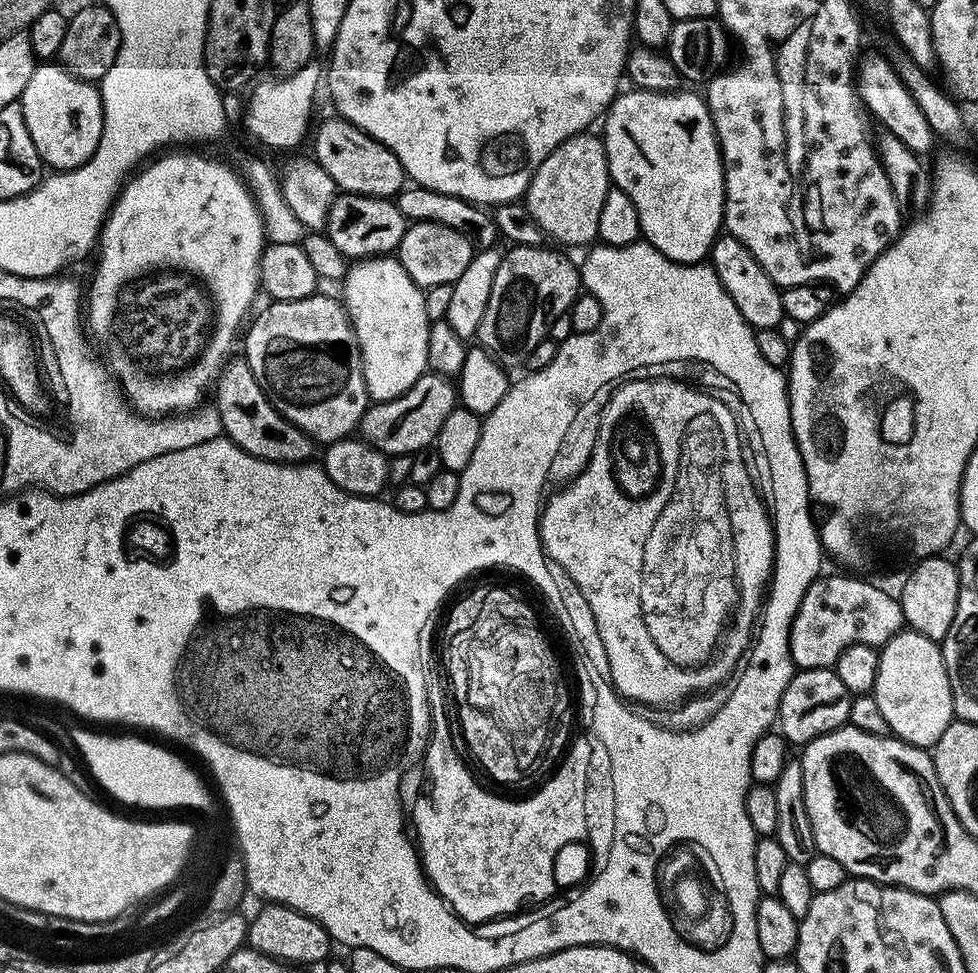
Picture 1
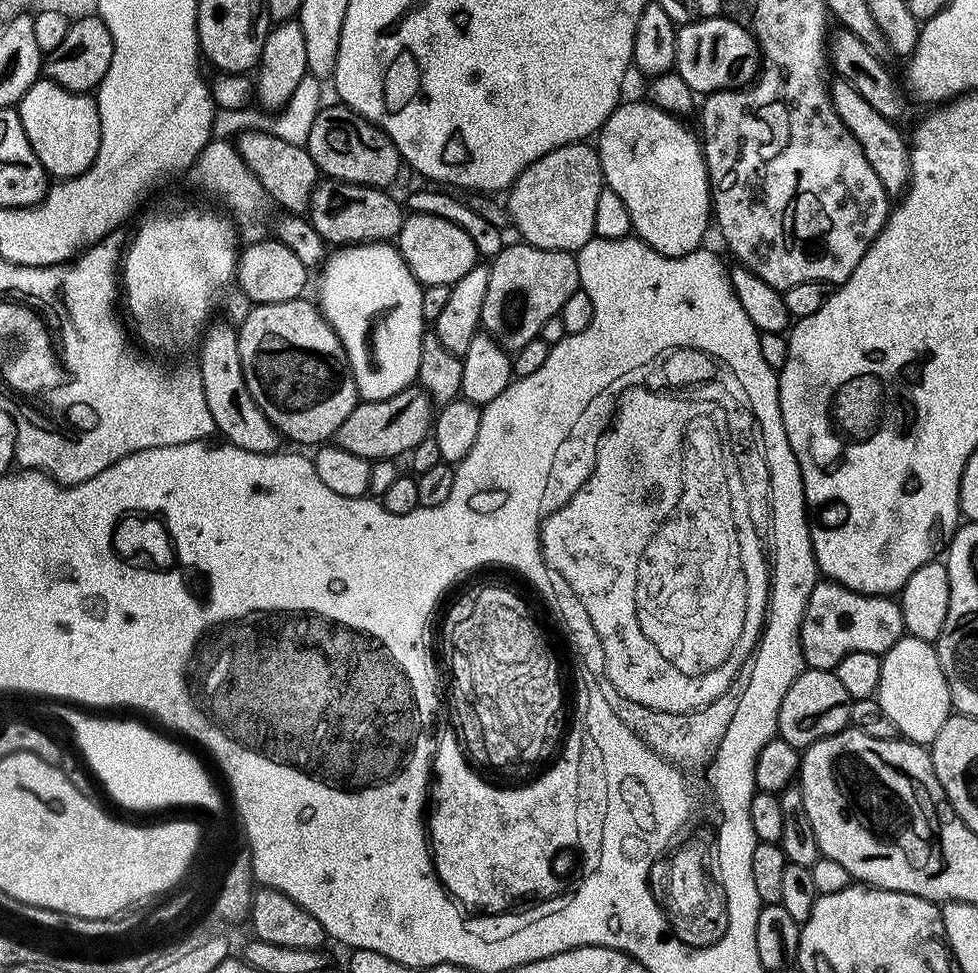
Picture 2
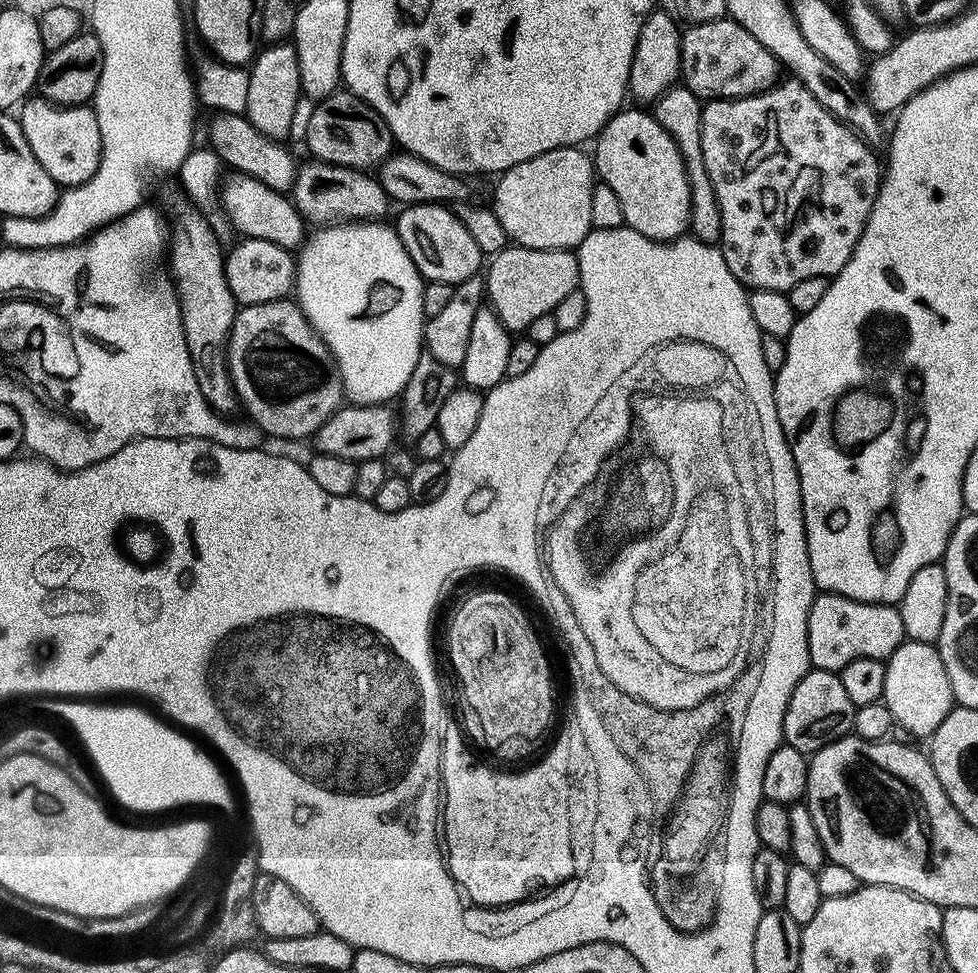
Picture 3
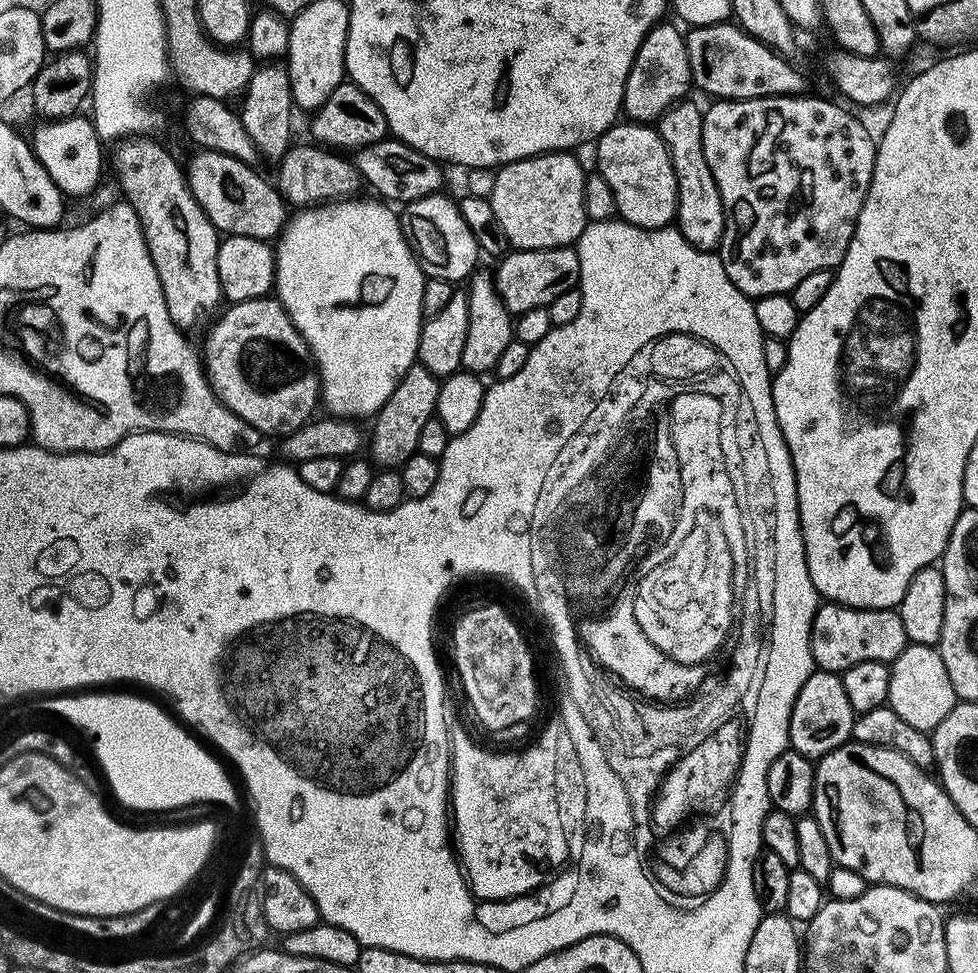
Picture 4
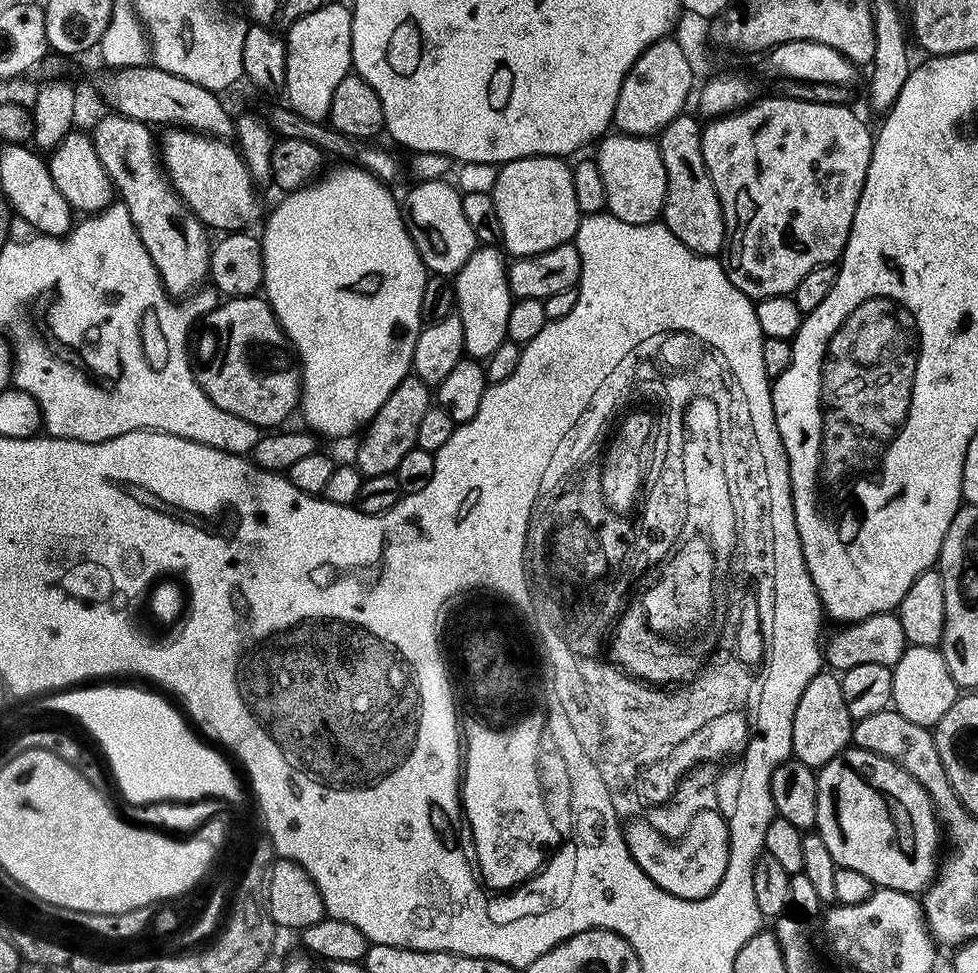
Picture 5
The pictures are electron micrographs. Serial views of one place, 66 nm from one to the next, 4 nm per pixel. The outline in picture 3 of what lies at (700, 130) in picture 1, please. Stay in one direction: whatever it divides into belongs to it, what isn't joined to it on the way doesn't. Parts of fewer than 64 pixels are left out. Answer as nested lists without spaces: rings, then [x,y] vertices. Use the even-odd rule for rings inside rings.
[[[627,108],[612,116],[596,137],[594,167],[599,179],[618,194],[627,227],[651,240],[679,240],[689,231],[692,218],[692,191],[684,159],[651,111]]]

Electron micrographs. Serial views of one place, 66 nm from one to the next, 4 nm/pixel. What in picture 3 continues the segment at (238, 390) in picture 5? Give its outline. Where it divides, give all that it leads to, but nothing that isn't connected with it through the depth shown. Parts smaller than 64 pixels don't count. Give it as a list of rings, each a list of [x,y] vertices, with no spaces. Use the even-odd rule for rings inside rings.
[[[291,299],[275,300],[274,302],[262,302],[261,304],[245,304],[239,309],[232,323],[232,333],[228,335],[228,373],[232,379],[232,385],[240,399],[243,411],[248,411],[247,419],[260,429],[265,437],[277,436],[280,440],[304,440],[315,437],[316,431],[345,403],[344,385],[340,383],[340,372],[336,368],[336,360],[332,351],[324,345],[324,339],[308,325],[300,305]]]

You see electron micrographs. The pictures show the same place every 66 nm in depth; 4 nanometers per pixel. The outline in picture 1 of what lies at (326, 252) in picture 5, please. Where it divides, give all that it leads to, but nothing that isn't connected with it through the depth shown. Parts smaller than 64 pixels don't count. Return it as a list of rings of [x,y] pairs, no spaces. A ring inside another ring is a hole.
[[[388,262],[377,263],[380,265],[372,272],[373,280],[353,282],[352,308],[350,304],[352,329],[356,331],[356,341],[364,363],[364,381],[369,397],[376,402],[393,400],[410,390],[410,386],[420,380],[430,364],[430,324],[424,309],[424,292],[416,287],[399,263],[384,263]]]

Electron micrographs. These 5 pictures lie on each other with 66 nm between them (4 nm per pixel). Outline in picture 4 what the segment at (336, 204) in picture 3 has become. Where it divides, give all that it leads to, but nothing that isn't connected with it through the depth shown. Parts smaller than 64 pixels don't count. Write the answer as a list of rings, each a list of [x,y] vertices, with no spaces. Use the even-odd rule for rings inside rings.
[[[312,142],[307,143],[297,143],[289,148],[287,154],[278,162],[278,188],[285,201],[292,206],[297,204],[295,207],[303,210],[309,206],[355,197],[359,193],[356,191],[362,187],[362,179],[353,161],[339,151],[329,150]]]

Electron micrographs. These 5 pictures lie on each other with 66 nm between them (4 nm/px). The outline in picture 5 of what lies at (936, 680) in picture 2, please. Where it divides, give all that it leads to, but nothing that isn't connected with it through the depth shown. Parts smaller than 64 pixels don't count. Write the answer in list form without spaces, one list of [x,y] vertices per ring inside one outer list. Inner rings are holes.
[[[909,646],[902,654],[896,667],[892,669],[892,704],[895,711],[901,712],[910,722],[931,729],[954,706],[958,689],[950,670],[944,661],[944,653],[939,647],[917,648]]]

